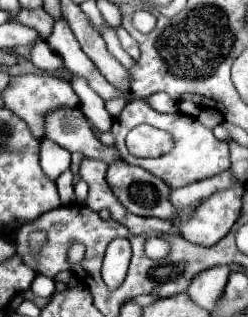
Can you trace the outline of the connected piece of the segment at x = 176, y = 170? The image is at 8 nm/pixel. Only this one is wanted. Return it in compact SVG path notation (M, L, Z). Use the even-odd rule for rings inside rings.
M135 99L129 105L125 105L121 115L113 121L111 133L115 137L115 147L121 151L123 161L127 161L129 165L139 165L139 167L147 169L155 177L159 177L165 183L169 183L173 189L185 187L185 185L189 185L193 181L201 181L201 179L213 177L217 173L223 173L231 165L229 163L229 147L227 147L227 143L219 141L213 135L211 129L203 127L195 117L189 117L189 115L183 115L183 113L157 113L147 103L147 99ZM141 123L149 123L151 127L157 127L157 129L163 129L163 131L171 133L173 143L175 143L173 149L169 153L165 153L161 159L137 159L137 157L131 157L127 147L125 147L125 137L135 125L141 125Z

